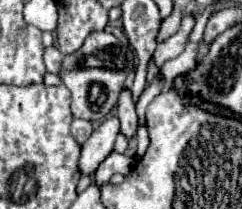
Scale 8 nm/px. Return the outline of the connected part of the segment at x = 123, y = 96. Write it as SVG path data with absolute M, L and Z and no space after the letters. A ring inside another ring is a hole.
M126 89L120 93L118 119L120 119L120 133L126 135L126 139L132 139L132 137L136 135L138 115L136 115L136 109L134 109L134 105L132 105L132 95L130 95L130 91L126 91Z

